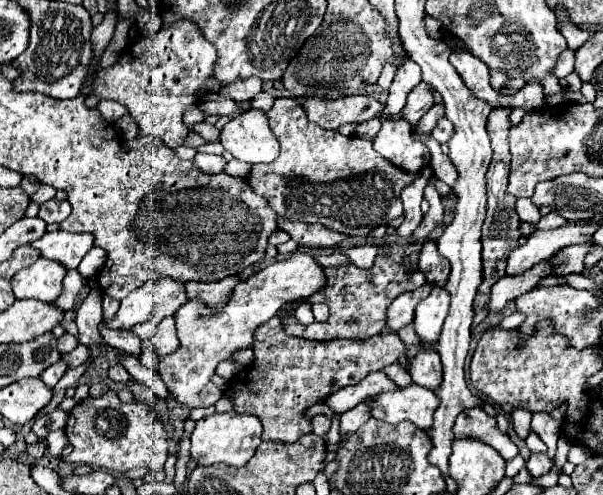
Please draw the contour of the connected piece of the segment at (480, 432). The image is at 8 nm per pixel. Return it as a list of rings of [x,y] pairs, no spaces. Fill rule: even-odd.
[[[472,407],[472,409],[464,409],[458,417],[456,417],[456,425],[454,425],[454,435],[456,437],[474,437],[480,441],[486,441],[490,447],[494,447],[504,459],[512,459],[518,455],[518,447],[514,445],[514,441],[502,433],[496,427],[494,417],[490,417],[484,409],[480,407]]]

